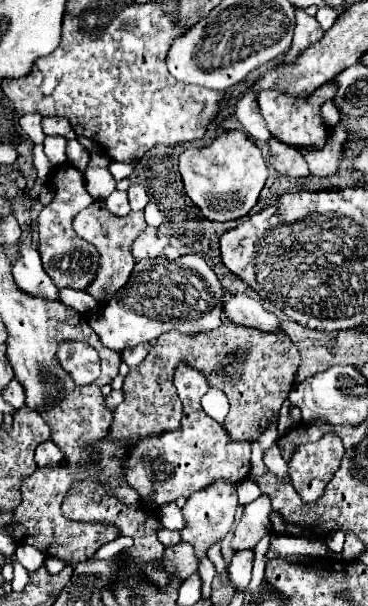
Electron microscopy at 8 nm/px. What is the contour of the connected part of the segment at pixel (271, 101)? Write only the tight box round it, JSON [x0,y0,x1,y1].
[257,84,335,148]

